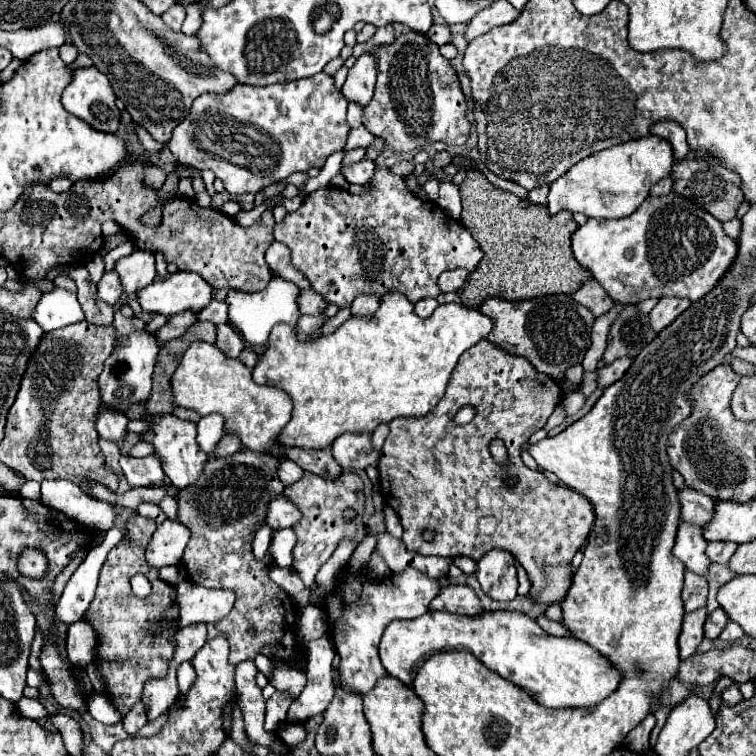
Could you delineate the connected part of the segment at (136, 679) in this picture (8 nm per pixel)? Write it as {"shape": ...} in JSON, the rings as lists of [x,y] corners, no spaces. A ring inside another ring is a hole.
{"shape":[[[138,514],[130,518],[128,532],[132,542],[120,542],[110,550],[100,572],[100,582],[98,582],[94,602],[90,604],[84,616],[98,634],[96,664],[104,674],[106,688],[110,692],[108,698],[114,702],[114,706],[122,714],[126,714],[132,708],[132,704],[140,700],[146,680],[150,680],[152,676],[154,678],[166,676],[168,662],[172,660],[172,654],[174,654],[172,636],[176,628],[170,628],[158,636],[150,636],[148,632],[152,624],[160,620],[174,620],[178,614],[178,608],[174,604],[174,588],[162,582],[158,578],[158,572],[150,568],[144,560],[144,550],[146,550],[146,544],[150,542],[150,536],[154,534],[154,528],[156,528],[156,522],[150,518],[142,518]],[[136,574],[144,574],[150,580],[152,584],[150,596],[138,598],[132,594],[130,578]]]}

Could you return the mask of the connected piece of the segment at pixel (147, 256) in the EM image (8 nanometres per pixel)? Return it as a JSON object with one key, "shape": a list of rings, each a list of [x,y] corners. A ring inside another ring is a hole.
{"shape":[[[136,250],[134,254],[120,258],[116,262],[116,272],[122,280],[122,286],[126,294],[134,294],[136,290],[148,286],[156,278],[156,266],[154,266],[154,254]]]}

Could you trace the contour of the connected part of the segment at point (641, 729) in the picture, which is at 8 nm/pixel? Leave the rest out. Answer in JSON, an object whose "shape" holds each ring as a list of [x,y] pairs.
{"shape":[[[648,714],[636,728],[634,732],[630,732],[626,736],[626,748],[632,750],[632,752],[638,752],[638,754],[644,754],[648,750],[648,736],[650,736],[650,730],[654,728],[656,720],[652,714]]]}

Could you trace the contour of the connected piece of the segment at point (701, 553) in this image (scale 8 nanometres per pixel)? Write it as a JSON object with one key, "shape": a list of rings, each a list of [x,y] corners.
{"shape":[[[680,520],[676,532],[676,544],[672,552],[678,560],[686,564],[688,570],[706,576],[710,560],[706,556],[706,540],[702,536],[702,530],[696,524],[686,524],[684,520]]]}

